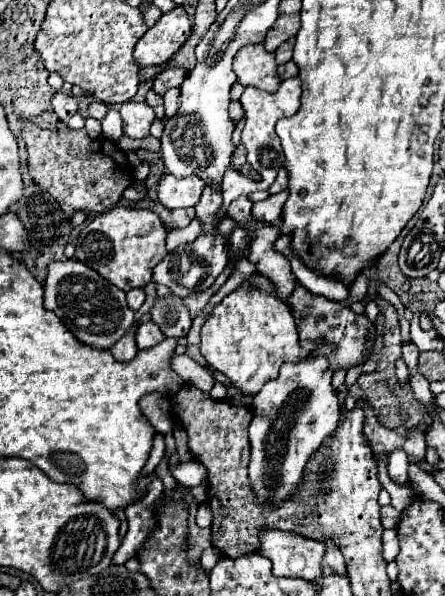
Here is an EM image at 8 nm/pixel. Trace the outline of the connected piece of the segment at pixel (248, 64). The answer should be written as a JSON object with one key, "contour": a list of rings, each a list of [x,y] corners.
{"contour":[[[251,44],[241,48],[233,62],[237,84],[255,86],[265,92],[277,92],[281,80],[277,76],[277,62],[271,52],[263,48],[263,44]]]}

